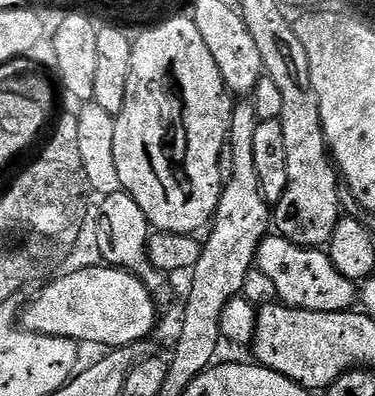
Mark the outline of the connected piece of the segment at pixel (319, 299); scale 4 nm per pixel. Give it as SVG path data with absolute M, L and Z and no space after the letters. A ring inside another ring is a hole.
M273 232L262 240L257 249L256 269L273 285L276 301L311 312L344 314L352 311L359 302L358 283L347 280L335 264L331 264L328 253L321 248L296 246L291 240ZM354 305L354 306L353 306Z

